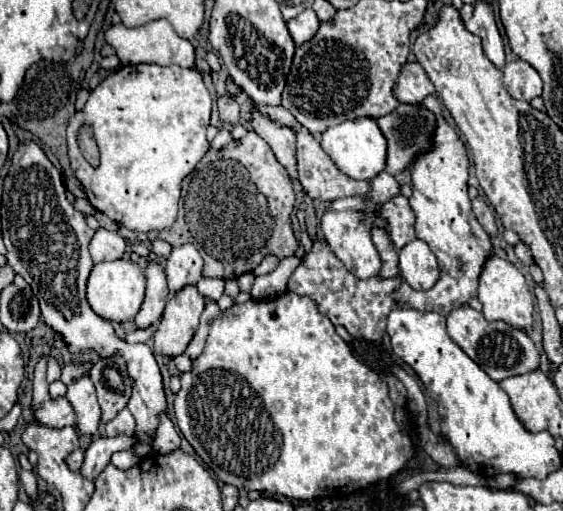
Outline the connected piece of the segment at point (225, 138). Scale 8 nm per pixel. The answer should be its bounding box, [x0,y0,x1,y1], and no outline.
[211,127,233,149]

